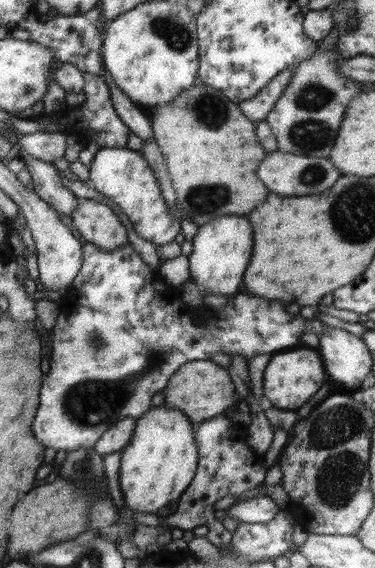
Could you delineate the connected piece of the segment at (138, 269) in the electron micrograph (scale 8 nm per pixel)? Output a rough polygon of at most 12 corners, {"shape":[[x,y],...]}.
{"shape":[[131,243],[83,245],[33,434],[91,448],[180,366],[329,327],[186,304]]}

